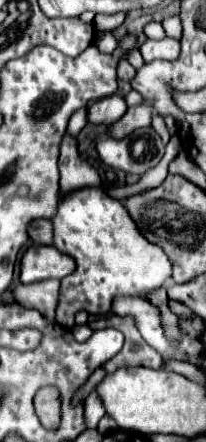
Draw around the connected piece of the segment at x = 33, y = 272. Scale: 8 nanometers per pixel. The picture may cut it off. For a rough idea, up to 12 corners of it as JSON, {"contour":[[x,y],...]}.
{"contour":[[31,245],[21,257],[21,283],[63,279],[75,261],[53,245]]}

